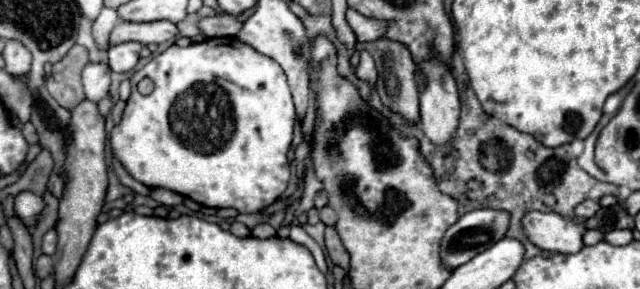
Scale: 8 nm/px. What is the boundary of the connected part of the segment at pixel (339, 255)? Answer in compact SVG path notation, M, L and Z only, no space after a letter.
M326 226L324 238L326 238L326 250L328 250L332 262L338 264L338 266L342 266L342 268L348 272L350 256L348 256L348 252L346 252L346 248L344 248L344 244L342 244L336 228L334 228L334 226Z

